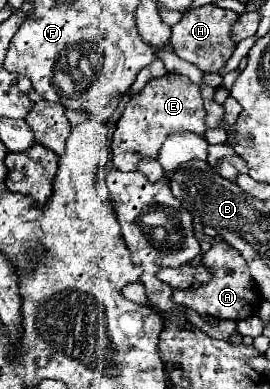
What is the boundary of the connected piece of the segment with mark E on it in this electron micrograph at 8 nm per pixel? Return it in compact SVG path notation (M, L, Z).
M163 75L159 79L151 79L137 95L129 99L121 119L117 121L117 129L111 141L111 161L119 171L137 171L139 159L151 157L157 159L159 147L171 133L191 131L197 135L205 133L205 109L203 99L199 95L199 87L191 83L191 79L183 79L183 75Z

